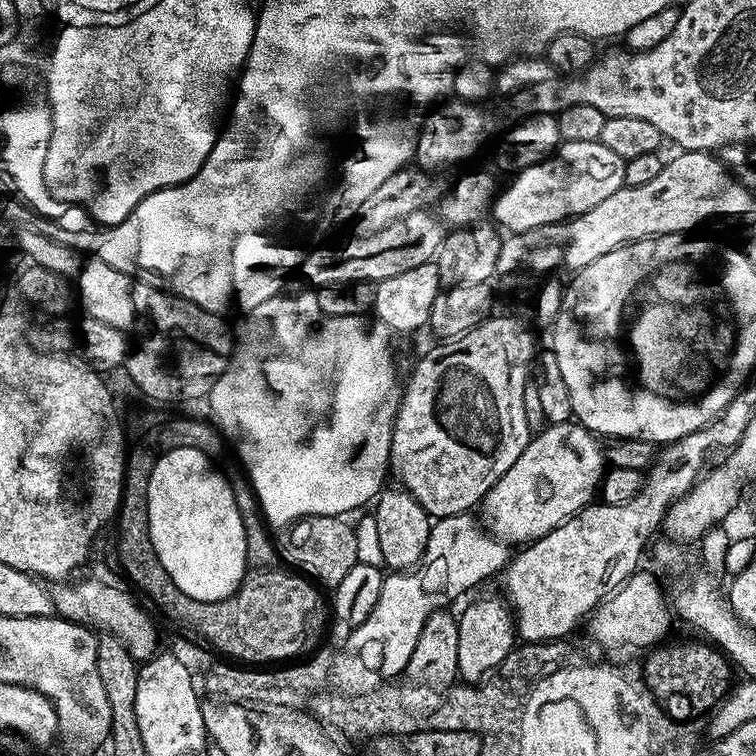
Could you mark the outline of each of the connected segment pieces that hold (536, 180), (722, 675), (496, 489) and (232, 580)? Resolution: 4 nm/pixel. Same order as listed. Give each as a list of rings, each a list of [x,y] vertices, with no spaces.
[[[599,140],[562,142],[542,162],[515,173],[512,182],[497,193],[491,210],[493,221],[511,234],[561,224],[574,216],[581,216],[625,187],[626,164],[626,160]]]
[[[690,642],[680,650],[660,644],[645,653],[644,680],[647,688],[660,700],[684,696],[691,710],[707,715],[731,691],[734,683],[732,664],[724,652],[711,643]]]
[[[579,422],[548,424],[542,433],[533,435],[531,439],[529,439],[526,450],[522,450],[522,454],[518,454],[518,462],[514,462],[514,466],[510,466],[510,470],[506,470],[506,474],[502,474],[502,478],[498,478],[498,482],[494,482],[494,486],[486,493],[483,500],[480,501],[478,505],[478,519],[481,525],[487,528],[488,533],[496,537],[497,540],[502,540],[509,546],[524,546],[531,541],[542,538],[550,530],[557,528],[559,524],[565,524],[576,512],[587,508],[589,504],[597,499],[606,471],[606,452],[599,442],[601,443],[593,433],[589,432],[588,429]]]
[[[175,448],[170,450],[156,459],[156,465],[150,474],[150,490],[148,491],[150,538],[154,542],[154,550],[158,554],[158,562],[162,562],[166,574],[170,574],[174,586],[178,586],[178,590],[182,590],[182,594],[190,594],[190,598],[198,598],[198,602],[218,602],[219,600],[225,600],[228,596],[233,596],[246,579],[244,568],[247,569],[249,567],[248,555],[246,554],[246,529],[244,520],[240,517],[240,507],[232,493],[229,477],[227,475],[224,477],[212,464],[215,464],[213,457],[207,456],[202,450],[194,450],[193,448]]]

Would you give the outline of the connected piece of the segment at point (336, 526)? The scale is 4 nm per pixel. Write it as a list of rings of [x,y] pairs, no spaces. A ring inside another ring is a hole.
[[[343,515],[302,517],[284,532],[284,537],[279,537],[279,559],[285,560],[289,569],[311,578],[317,585],[325,584],[328,590],[336,589],[361,559],[360,540],[346,521]]]

